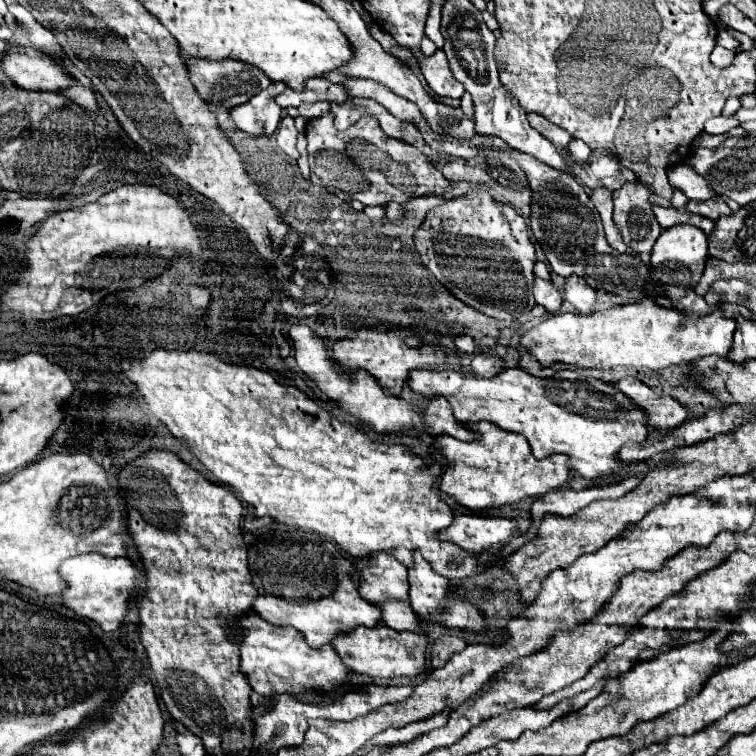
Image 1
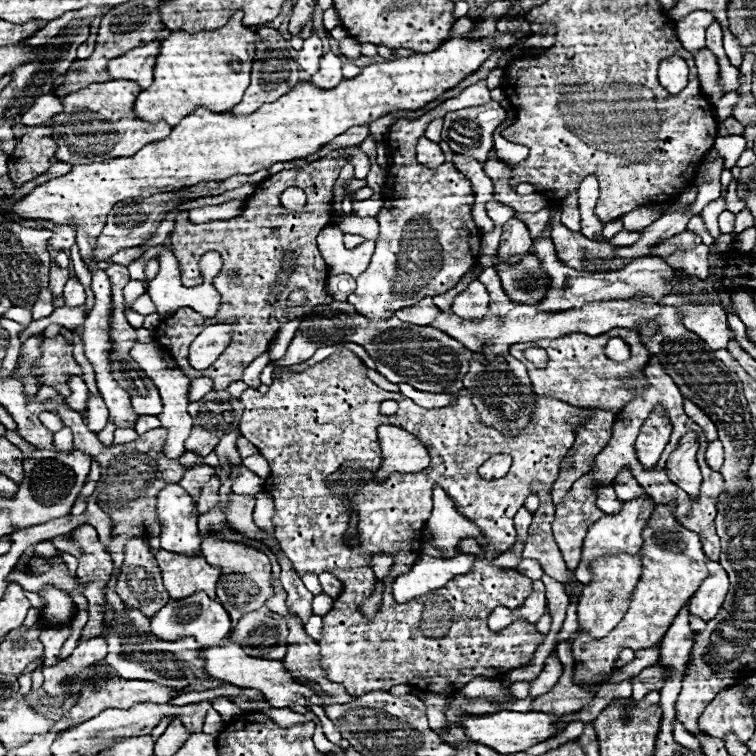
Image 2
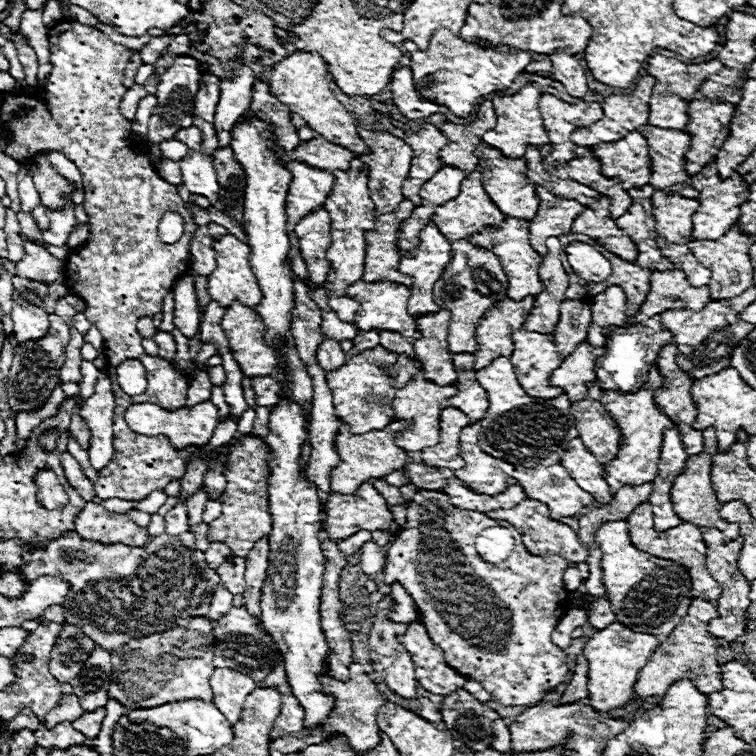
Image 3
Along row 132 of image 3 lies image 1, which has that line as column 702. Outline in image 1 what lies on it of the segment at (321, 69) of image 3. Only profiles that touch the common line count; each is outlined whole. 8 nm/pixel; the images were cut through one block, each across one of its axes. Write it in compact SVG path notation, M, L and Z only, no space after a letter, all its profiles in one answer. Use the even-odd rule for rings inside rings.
M636 300L632 304L614 306L594 314L554 314L520 338L520 346L542 364L556 362L572 364L576 368L606 370L612 366L632 366L662 370L672 364L692 362L710 354L726 356L732 346L736 322L724 318L716 310L704 318L686 316L682 310L656 306L652 300Z

